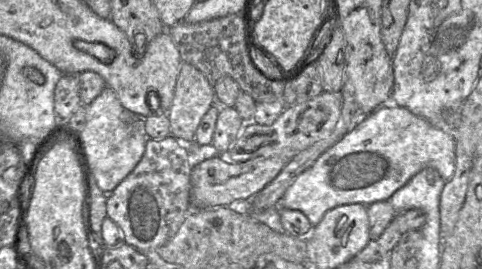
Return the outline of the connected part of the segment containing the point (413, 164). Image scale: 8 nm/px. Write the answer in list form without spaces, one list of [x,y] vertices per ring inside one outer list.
[[[385,104],[370,113],[352,131],[345,133],[310,168],[302,172],[287,188],[278,202],[278,207],[301,211],[314,227],[328,210],[337,206],[354,203],[368,206],[375,202],[388,201],[398,189],[425,168],[434,168],[445,181],[450,180],[456,167],[455,148],[455,139],[427,119],[396,104]]]

